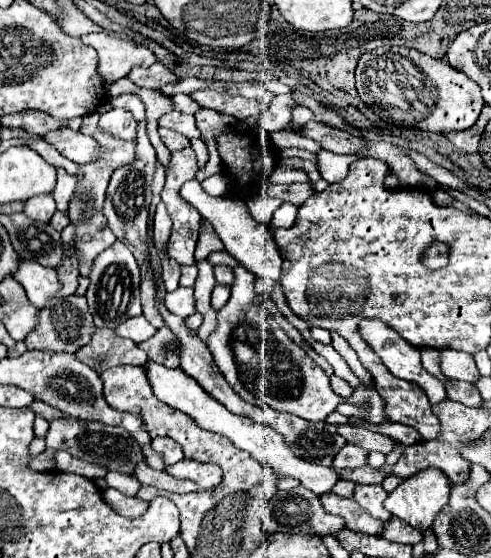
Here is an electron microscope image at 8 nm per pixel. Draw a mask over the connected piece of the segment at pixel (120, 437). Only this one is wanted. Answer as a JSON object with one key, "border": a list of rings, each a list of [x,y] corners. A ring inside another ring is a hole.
{"border":[[[55,419],[51,421],[49,433],[45,437],[47,447],[43,453],[29,459],[29,469],[33,471],[55,471],[53,455],[57,451],[67,451],[77,459],[95,463],[105,467],[107,471],[119,471],[125,475],[135,475],[135,465],[145,461],[145,455],[139,443],[121,427],[109,427],[95,421],[81,421],[81,419]]]}

